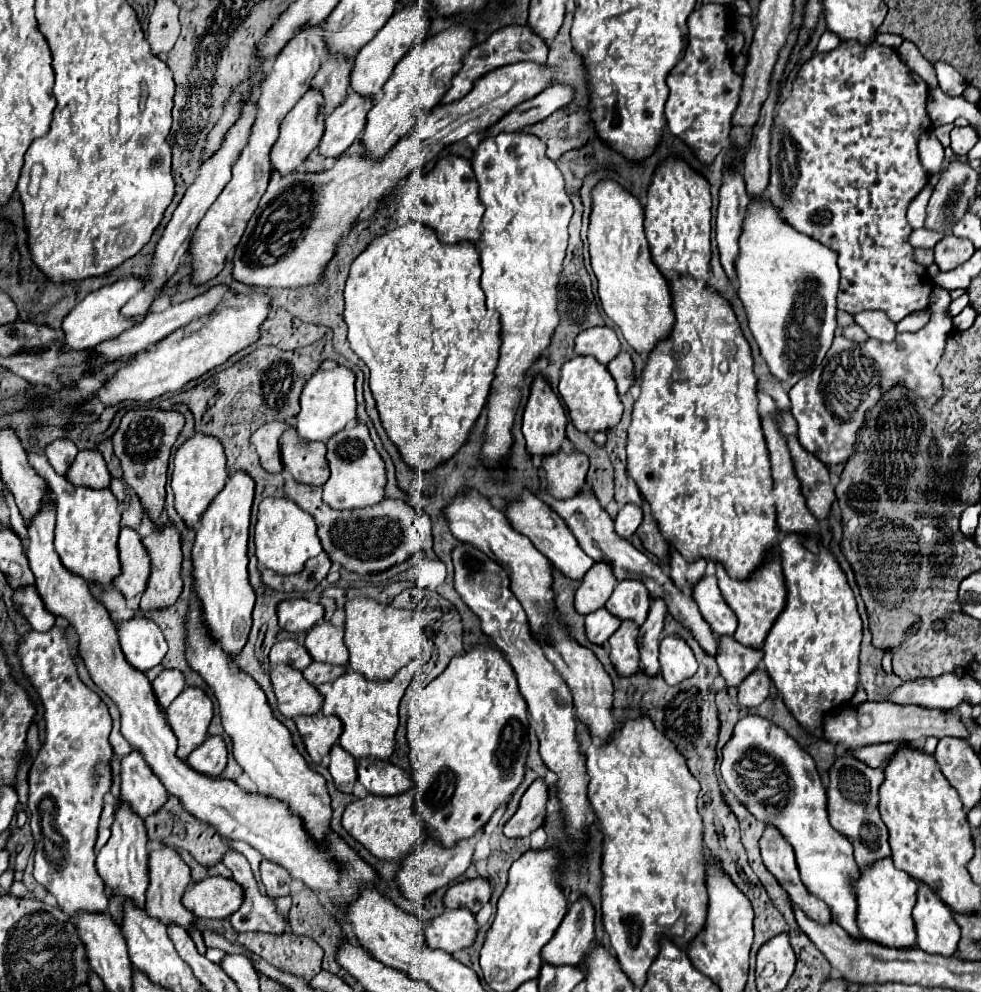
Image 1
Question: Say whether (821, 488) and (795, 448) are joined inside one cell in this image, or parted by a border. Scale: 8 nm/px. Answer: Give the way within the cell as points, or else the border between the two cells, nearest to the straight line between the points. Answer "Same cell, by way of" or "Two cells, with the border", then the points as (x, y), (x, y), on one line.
Same cell, by way of (800, 472)

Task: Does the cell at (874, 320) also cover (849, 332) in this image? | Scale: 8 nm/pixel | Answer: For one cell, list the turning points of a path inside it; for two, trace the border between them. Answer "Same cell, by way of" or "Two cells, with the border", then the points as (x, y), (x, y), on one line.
Two cells, with the border (854, 322), (858, 326), (861, 326), (862, 330), (865, 330), (865, 333), (870, 338)

